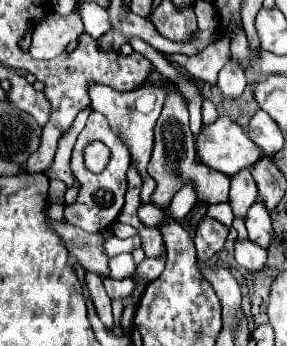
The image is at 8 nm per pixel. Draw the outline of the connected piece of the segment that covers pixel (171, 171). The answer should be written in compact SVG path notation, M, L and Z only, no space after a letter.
M169 93L165 107L161 111L161 117L155 125L155 147L153 147L151 161L147 165L147 173L157 181L153 203L161 209L167 209L173 195L189 181L197 185L199 201L205 205L223 203L229 197L229 177L225 177L225 173L217 173L207 165L201 165L195 161L195 141L189 131L189 111L185 101L177 93Z

